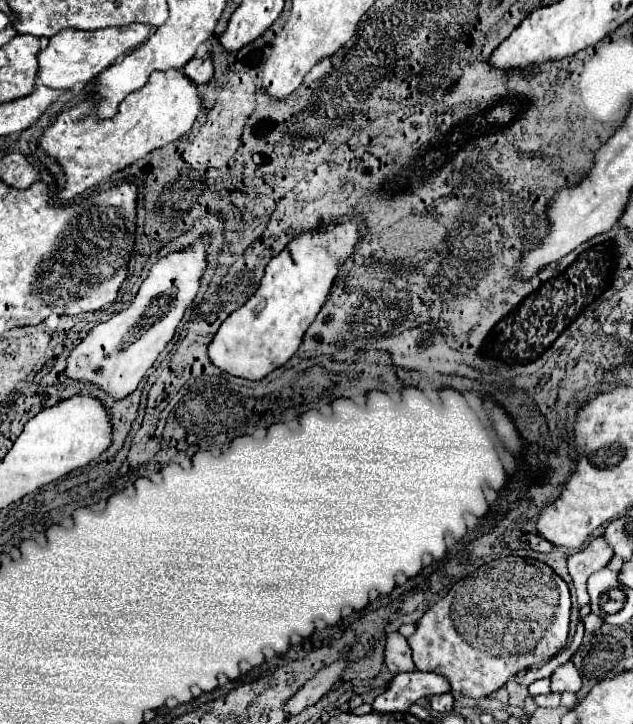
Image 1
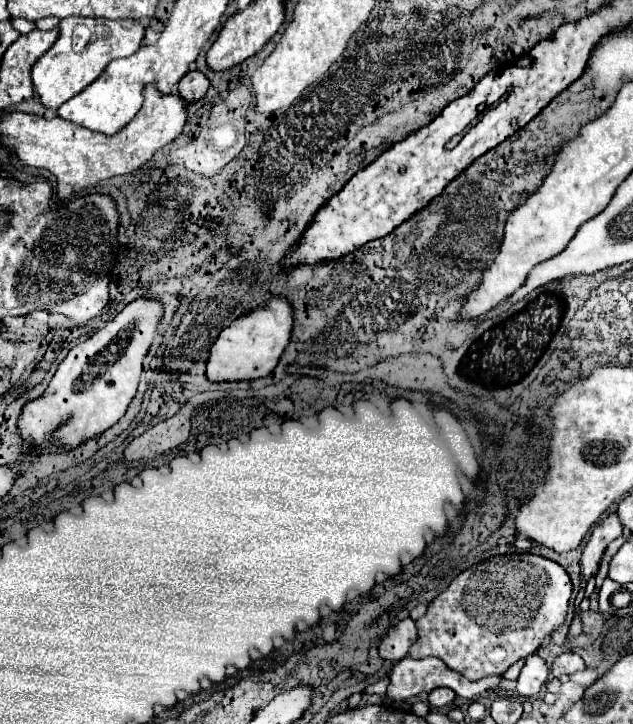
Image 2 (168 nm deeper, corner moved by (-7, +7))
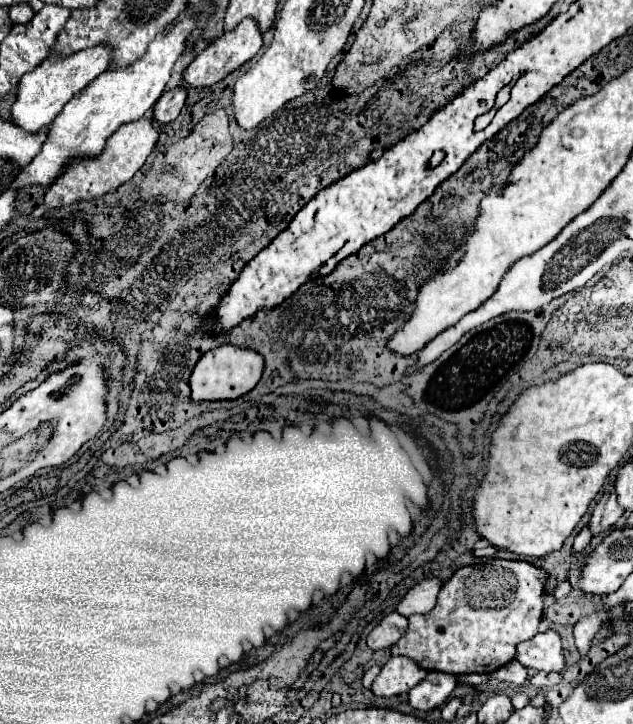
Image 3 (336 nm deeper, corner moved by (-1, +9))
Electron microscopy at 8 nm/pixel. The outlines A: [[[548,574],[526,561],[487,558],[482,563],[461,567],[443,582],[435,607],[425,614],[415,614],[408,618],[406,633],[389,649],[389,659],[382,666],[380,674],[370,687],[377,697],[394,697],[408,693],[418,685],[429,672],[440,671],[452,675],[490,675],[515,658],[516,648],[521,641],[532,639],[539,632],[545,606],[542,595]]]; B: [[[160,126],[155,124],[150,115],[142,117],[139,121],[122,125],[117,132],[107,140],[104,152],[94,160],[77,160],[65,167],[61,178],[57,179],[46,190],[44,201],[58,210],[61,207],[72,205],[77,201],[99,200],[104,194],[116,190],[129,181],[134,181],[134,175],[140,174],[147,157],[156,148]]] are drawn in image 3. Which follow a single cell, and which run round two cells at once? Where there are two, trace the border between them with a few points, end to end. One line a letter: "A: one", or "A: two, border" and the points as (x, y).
A: two, border (390, 656), (407, 656), (429, 671)
B: one

